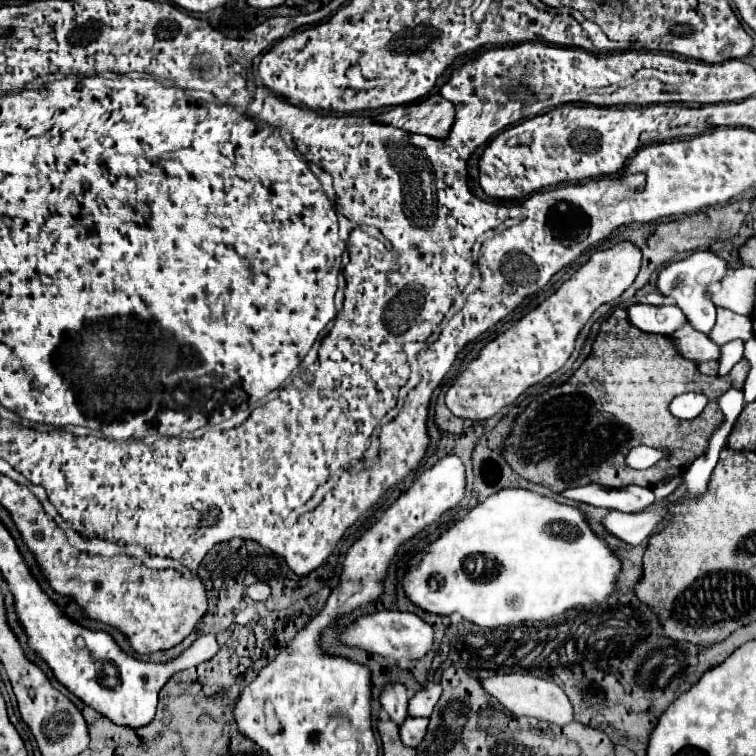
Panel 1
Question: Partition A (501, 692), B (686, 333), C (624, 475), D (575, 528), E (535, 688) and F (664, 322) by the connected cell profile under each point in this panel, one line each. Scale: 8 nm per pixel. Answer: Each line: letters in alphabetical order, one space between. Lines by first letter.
A E
B
C
D
F

